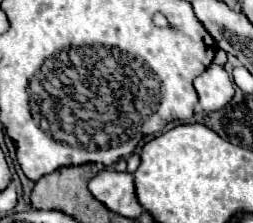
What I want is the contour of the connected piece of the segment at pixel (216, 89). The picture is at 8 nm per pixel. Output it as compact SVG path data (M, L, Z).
M215 63L195 79L195 89L199 93L199 105L207 113L223 109L235 95L235 87L229 73Z

